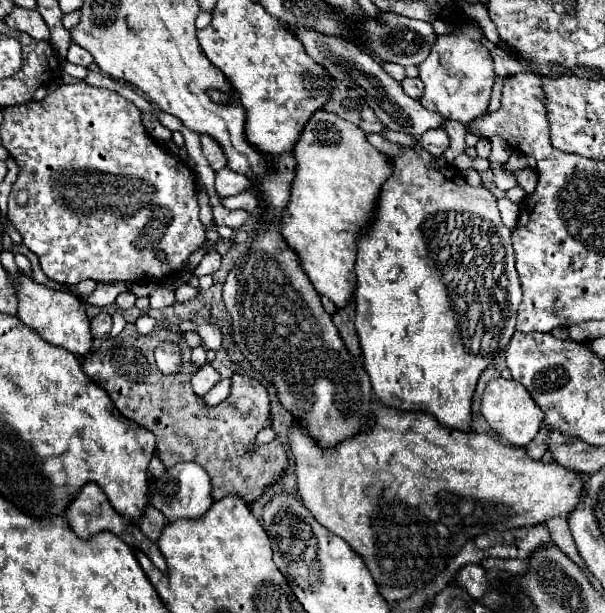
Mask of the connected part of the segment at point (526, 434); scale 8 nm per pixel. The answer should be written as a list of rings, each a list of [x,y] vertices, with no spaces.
[[[502,377],[488,381],[484,395],[482,395],[482,409],[480,411],[482,411],[484,419],[488,421],[488,425],[502,439],[506,439],[510,445],[516,445],[516,447],[524,447],[536,437],[536,433],[542,427],[542,417],[544,417],[540,407],[534,405],[532,397],[528,395],[528,391],[520,383],[516,383],[514,379],[502,379]]]

